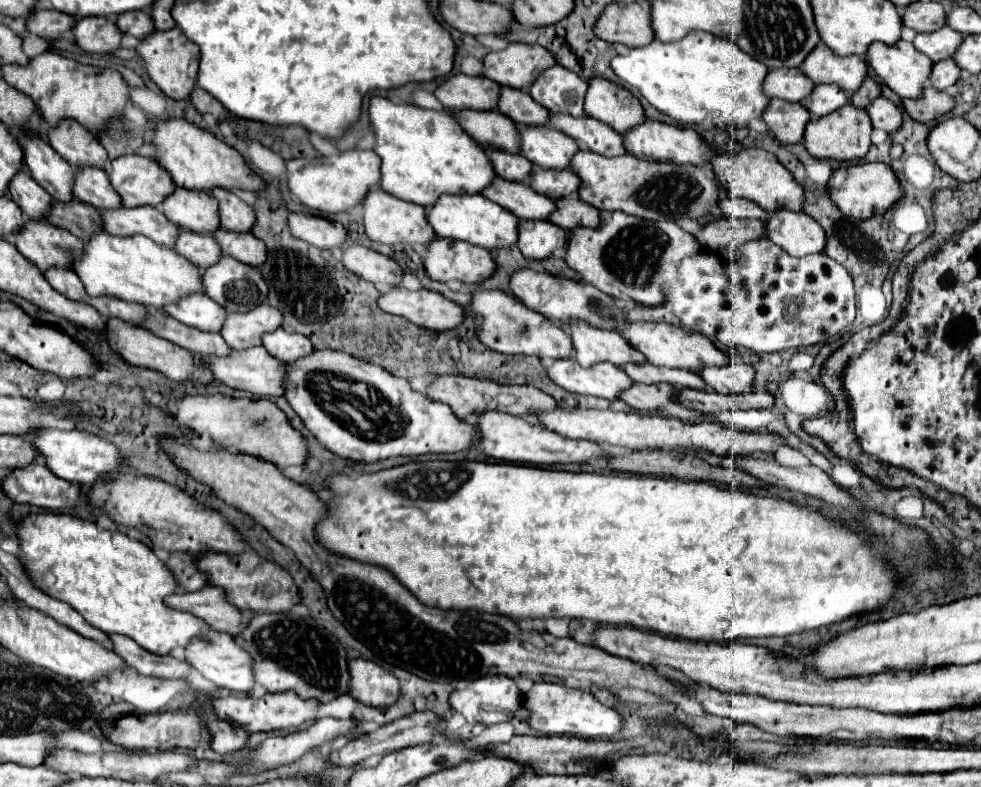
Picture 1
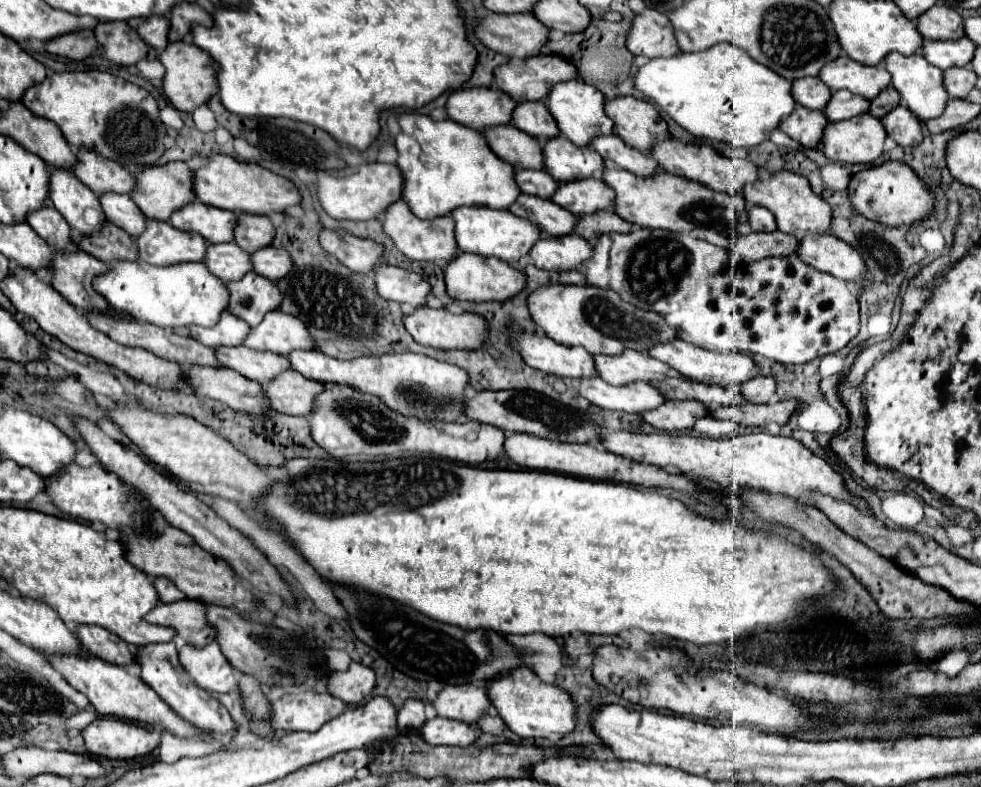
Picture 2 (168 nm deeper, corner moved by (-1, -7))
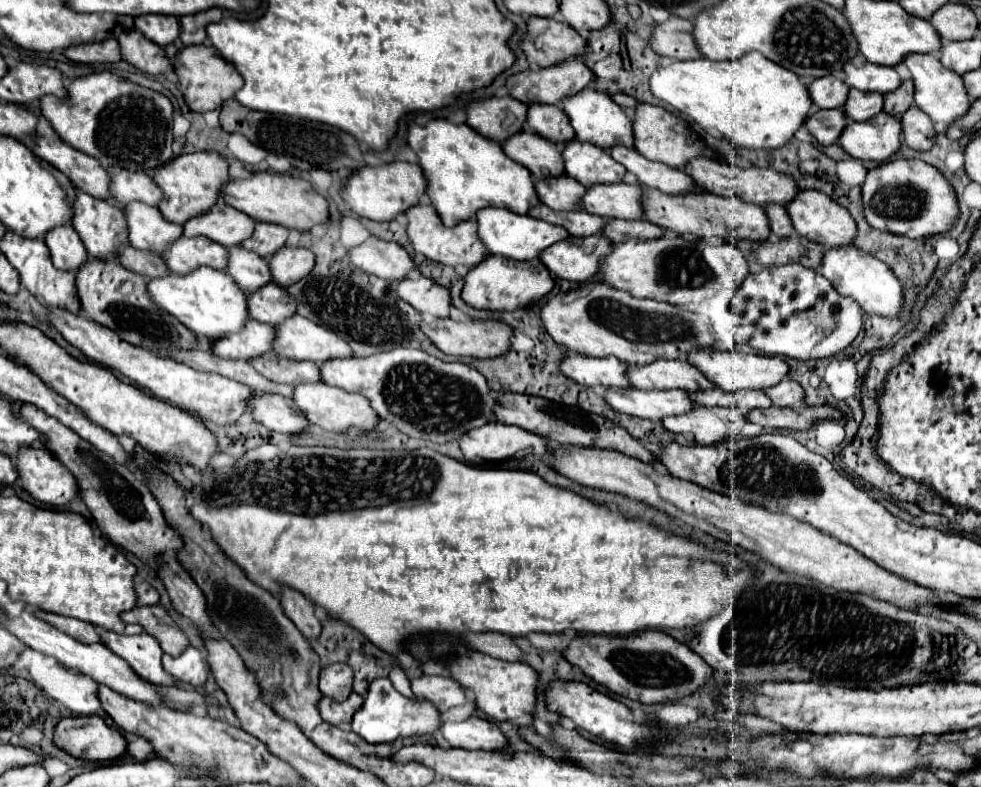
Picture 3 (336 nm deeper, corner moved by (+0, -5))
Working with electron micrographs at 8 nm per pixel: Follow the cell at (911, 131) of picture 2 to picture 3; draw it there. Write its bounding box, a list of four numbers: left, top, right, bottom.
[902,105,936,151]

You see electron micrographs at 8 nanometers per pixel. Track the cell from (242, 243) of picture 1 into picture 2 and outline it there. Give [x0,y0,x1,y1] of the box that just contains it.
[251,245,291,281]

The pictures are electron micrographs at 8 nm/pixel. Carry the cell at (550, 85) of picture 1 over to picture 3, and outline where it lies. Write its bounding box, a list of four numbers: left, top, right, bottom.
[562,87,634,149]

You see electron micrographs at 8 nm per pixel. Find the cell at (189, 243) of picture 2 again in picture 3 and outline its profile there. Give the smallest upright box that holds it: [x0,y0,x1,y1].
[162,237,228,275]

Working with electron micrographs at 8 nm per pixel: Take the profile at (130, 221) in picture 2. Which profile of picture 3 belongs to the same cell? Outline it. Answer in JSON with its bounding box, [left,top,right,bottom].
[126,203,182,253]

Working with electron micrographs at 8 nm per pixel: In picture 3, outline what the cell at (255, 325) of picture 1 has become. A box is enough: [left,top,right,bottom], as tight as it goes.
[274,315,352,365]

